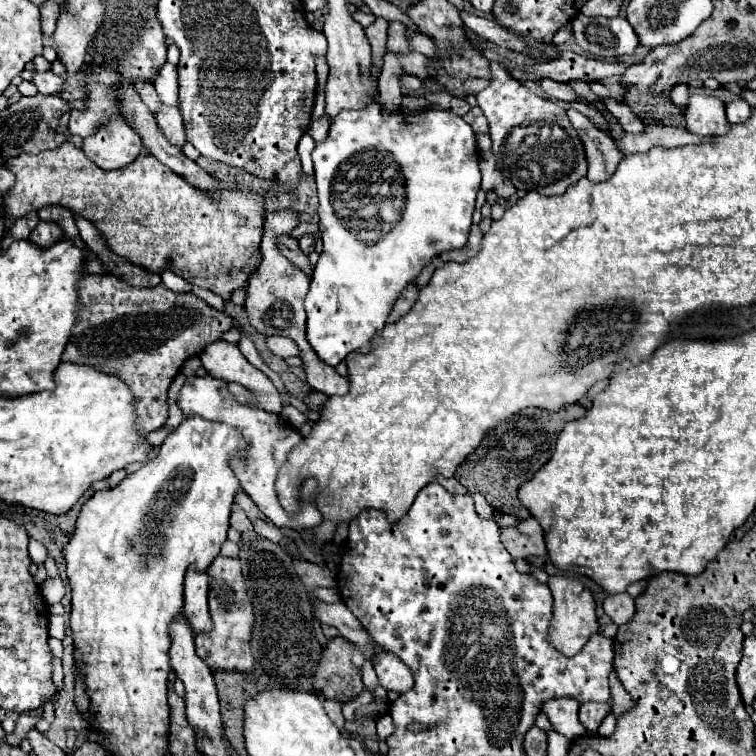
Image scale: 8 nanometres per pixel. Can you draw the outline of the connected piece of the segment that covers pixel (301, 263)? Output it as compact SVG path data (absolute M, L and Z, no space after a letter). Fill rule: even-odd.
M281 238L281 254L285 254L297 268L301 268L307 276L313 274L313 266L309 262L309 258L303 254L303 250L299 248L299 240L297 238Z

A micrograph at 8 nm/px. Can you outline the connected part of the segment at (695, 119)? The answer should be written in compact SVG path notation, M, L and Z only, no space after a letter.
M691 94L685 106L685 128L699 136L725 134L729 122L725 118L725 104L715 96Z

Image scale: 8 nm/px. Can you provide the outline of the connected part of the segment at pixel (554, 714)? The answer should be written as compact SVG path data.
M567 696L567 698L555 698L551 702L545 702L541 712L545 712L549 716L553 730L561 732L563 736L567 736L571 740L577 740L587 734L587 730L581 726L581 722L577 718L577 710L579 710L579 702L571 696Z

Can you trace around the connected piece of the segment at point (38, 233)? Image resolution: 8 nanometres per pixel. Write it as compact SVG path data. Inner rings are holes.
M51 220L49 222L39 222L29 238L31 238L31 242L35 242L39 246L51 246L57 240L63 238L63 228L61 228L61 224L51 222Z

